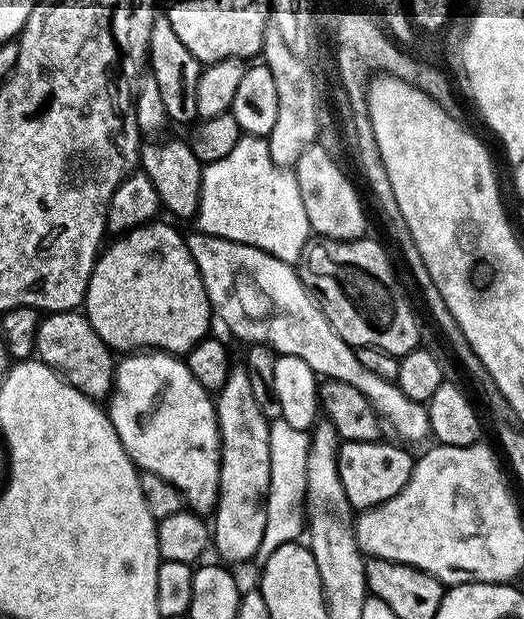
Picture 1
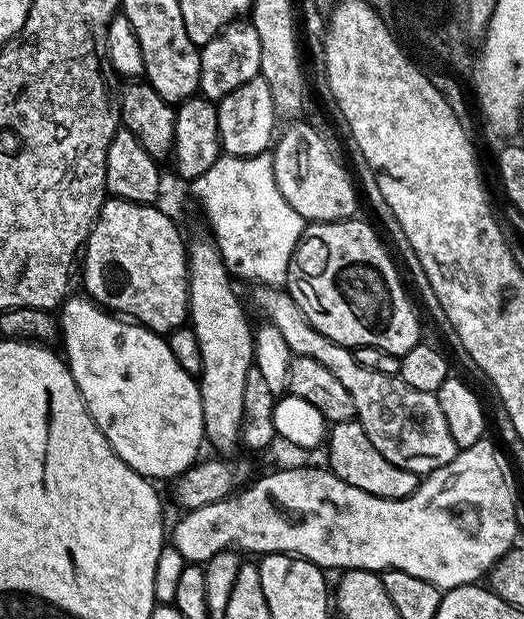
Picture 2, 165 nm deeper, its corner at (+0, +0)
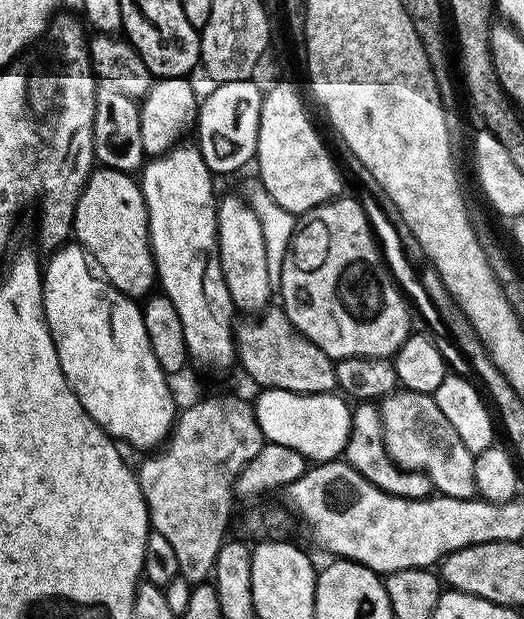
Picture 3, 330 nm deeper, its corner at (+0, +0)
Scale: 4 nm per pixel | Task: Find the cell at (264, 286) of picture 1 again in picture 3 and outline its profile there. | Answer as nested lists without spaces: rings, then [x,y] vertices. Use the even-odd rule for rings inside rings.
[[[397,390],[379,401],[378,407],[384,445],[399,468],[423,472],[439,495],[456,499],[470,499],[477,495],[476,456],[462,446],[462,438],[458,438],[454,426],[450,426],[446,414],[438,410],[435,395]]]

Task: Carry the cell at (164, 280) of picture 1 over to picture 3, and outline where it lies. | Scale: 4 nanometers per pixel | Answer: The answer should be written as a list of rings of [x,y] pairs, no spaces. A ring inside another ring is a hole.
[[[97,167],[76,203],[72,230],[80,247],[88,253],[104,279],[124,296],[144,298],[157,287],[156,259],[152,256],[148,211],[135,175],[113,168]]]

